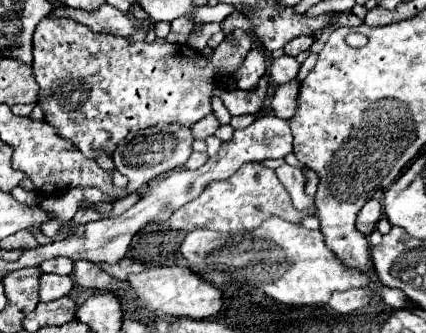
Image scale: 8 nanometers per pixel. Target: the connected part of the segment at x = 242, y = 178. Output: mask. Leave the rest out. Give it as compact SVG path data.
M247 163L225 181L207 183L207 187L197 199L185 203L181 209L177 209L171 215L169 225L171 229L177 229L177 231L193 231L199 227L207 227L213 231L237 233L237 231L257 229L271 215L293 217L293 223L301 223L303 217L315 215L315 207L307 211L297 211L291 203L287 189L281 185L273 169L267 169L259 163Z

